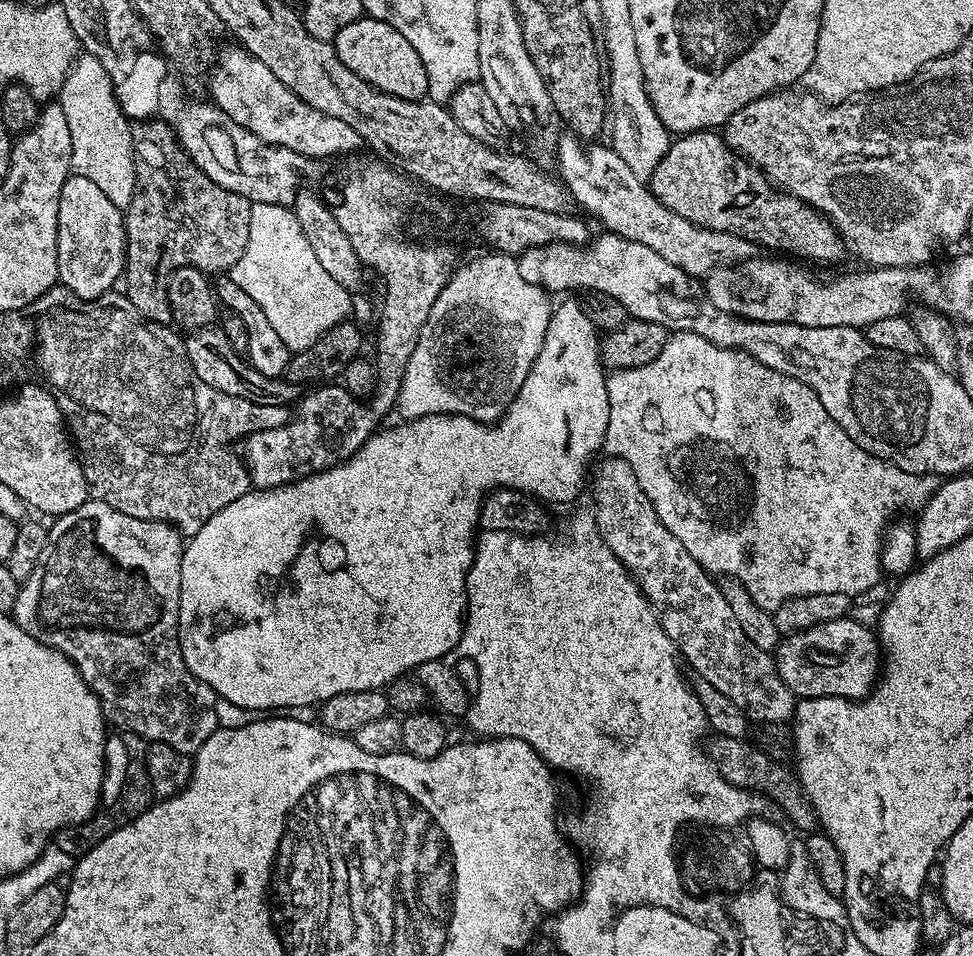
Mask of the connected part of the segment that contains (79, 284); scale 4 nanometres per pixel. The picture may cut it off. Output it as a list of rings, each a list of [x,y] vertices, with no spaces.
[[[69,175],[58,202],[59,283],[78,294],[78,298],[96,300],[103,292],[117,287],[126,271],[127,251],[122,209],[114,206],[89,178]]]

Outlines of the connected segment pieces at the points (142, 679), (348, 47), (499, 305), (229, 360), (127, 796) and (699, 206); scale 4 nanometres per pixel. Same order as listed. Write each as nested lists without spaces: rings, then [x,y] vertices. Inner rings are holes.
[[[89,498],[82,506],[78,506],[78,510],[70,510],[56,517],[53,528],[48,530],[46,550],[42,550],[42,558],[38,558],[38,566],[34,566],[34,574],[30,574],[30,578],[23,581],[10,615],[19,628],[26,630],[26,634],[30,634],[46,646],[58,649],[69,662],[75,664],[92,693],[100,700],[105,721],[111,727],[112,724],[116,727],[113,729],[123,730],[125,733],[133,732],[134,735],[141,736],[144,742],[159,742],[166,746],[174,746],[174,750],[194,754],[200,749],[202,742],[206,742],[206,738],[210,738],[210,734],[216,732],[218,697],[214,690],[210,690],[210,686],[206,686],[206,682],[199,680],[186,666],[180,649],[180,587],[185,543],[185,537],[170,524],[163,524],[161,520],[130,518],[130,514],[122,514],[122,510],[114,510],[114,506],[106,506],[106,502]]]
[[[363,15],[350,22],[350,26],[342,26],[334,41],[338,58],[346,65],[346,70],[354,70],[362,82],[370,82],[379,92],[397,96],[403,100],[423,100],[428,96],[428,79],[426,66],[422,66],[422,58],[418,58],[418,50],[394,30],[386,22],[376,20],[373,16]]]
[[[488,255],[492,256],[480,256],[469,264],[461,263],[432,304],[420,331],[418,346],[414,346],[410,366],[406,366],[406,378],[402,378],[398,412],[404,420],[454,414],[495,422],[504,415],[522,382],[526,382],[526,374],[530,374],[530,366],[534,366],[534,358],[538,358],[538,350],[542,350],[553,305],[548,304],[549,293],[522,278],[517,257]]]
[[[209,326],[191,333],[192,337],[184,340],[184,349],[188,355],[190,366],[194,366],[194,374],[198,374],[198,378],[202,378],[202,382],[206,382],[206,386],[214,386],[214,390],[222,390],[222,394],[234,394],[238,398],[246,398],[253,400],[259,404],[283,404],[292,406],[299,401],[302,395],[302,388],[299,384],[278,376],[267,376],[266,374],[258,374],[258,370],[254,370],[254,366],[249,364],[243,355],[236,353],[236,348],[223,336],[220,332],[215,332],[215,327]]]
[[[109,735],[104,742],[106,767],[104,769],[104,785],[100,791],[102,807],[84,823],[76,824],[72,828],[64,828],[61,832],[56,833],[54,846],[58,850],[62,850],[62,854],[70,854],[73,858],[84,856],[90,850],[94,850],[94,846],[98,846],[98,842],[110,838],[110,834],[114,834],[114,830],[118,830],[134,818],[138,818],[148,809],[148,805],[153,803],[150,778],[144,768],[143,759],[136,757],[135,760],[132,757],[132,748],[123,740],[123,738],[125,739],[123,735],[112,735]]]
[[[716,130],[677,135],[669,143],[658,166],[650,173],[650,189],[658,202],[662,202],[662,206],[674,210],[674,214],[694,222],[699,228],[729,232],[738,238],[746,238],[761,249],[777,248],[780,252],[789,252],[792,256],[802,256],[806,260],[817,260],[820,264],[832,264],[846,253],[846,245],[828,217],[820,215],[797,196],[777,188],[755,164],[748,163],[743,156],[729,148],[724,143],[723,135]]]

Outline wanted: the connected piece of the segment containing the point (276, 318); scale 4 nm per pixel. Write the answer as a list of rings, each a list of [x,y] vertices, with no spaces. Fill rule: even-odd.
[[[282,204],[252,206],[250,238],[246,238],[246,250],[234,262],[230,275],[235,284],[262,306],[262,314],[266,314],[270,326],[274,326],[278,338],[286,342],[291,353],[306,350],[350,311],[350,304],[344,300],[350,294],[349,289],[322,270],[318,258],[314,258],[314,250],[310,250],[310,242],[306,242],[306,234],[302,234],[295,211]]]

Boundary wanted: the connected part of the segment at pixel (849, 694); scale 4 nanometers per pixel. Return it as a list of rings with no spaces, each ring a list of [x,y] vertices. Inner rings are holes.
[[[850,619],[822,622],[810,630],[783,637],[774,653],[782,682],[796,698],[837,696],[847,700],[863,700],[873,688],[882,671],[882,653],[877,633]]]

